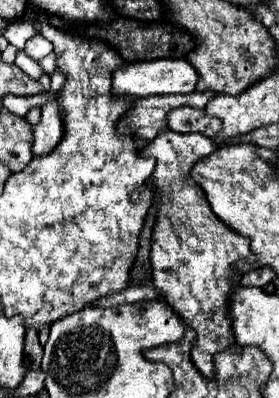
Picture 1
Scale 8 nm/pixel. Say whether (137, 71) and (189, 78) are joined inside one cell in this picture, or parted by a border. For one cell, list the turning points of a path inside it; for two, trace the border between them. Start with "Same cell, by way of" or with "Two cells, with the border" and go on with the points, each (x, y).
Same cell, by way of (172, 66)

